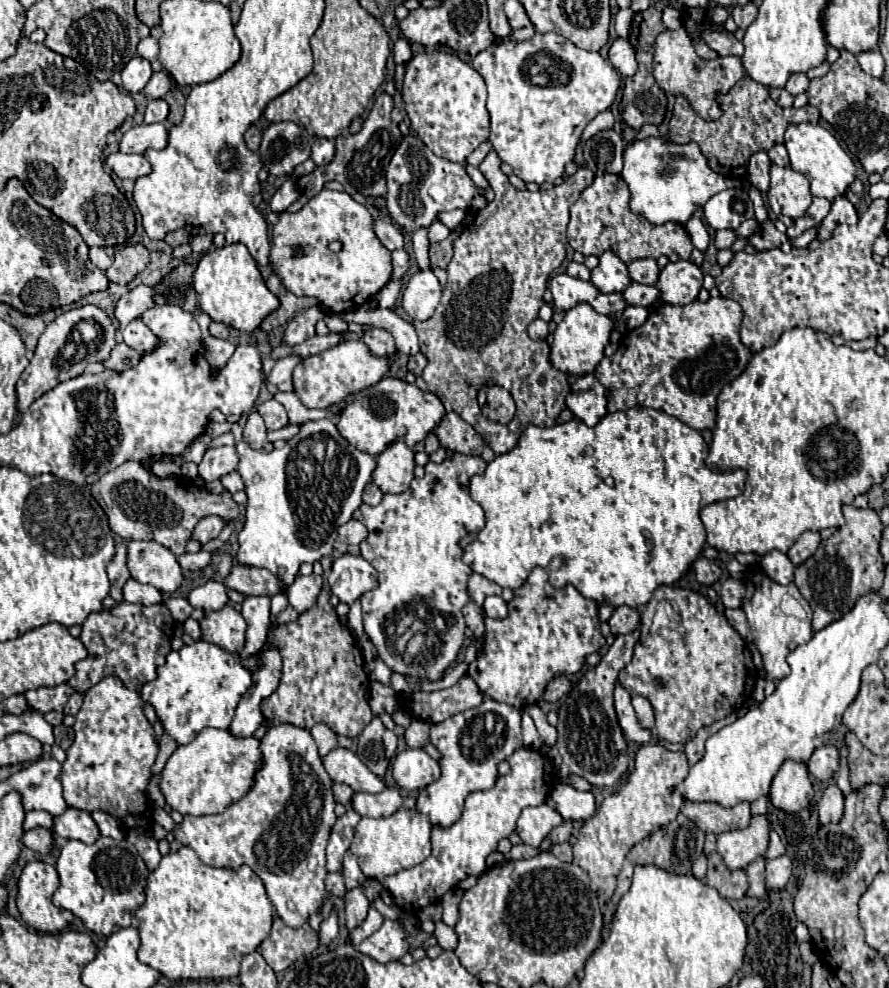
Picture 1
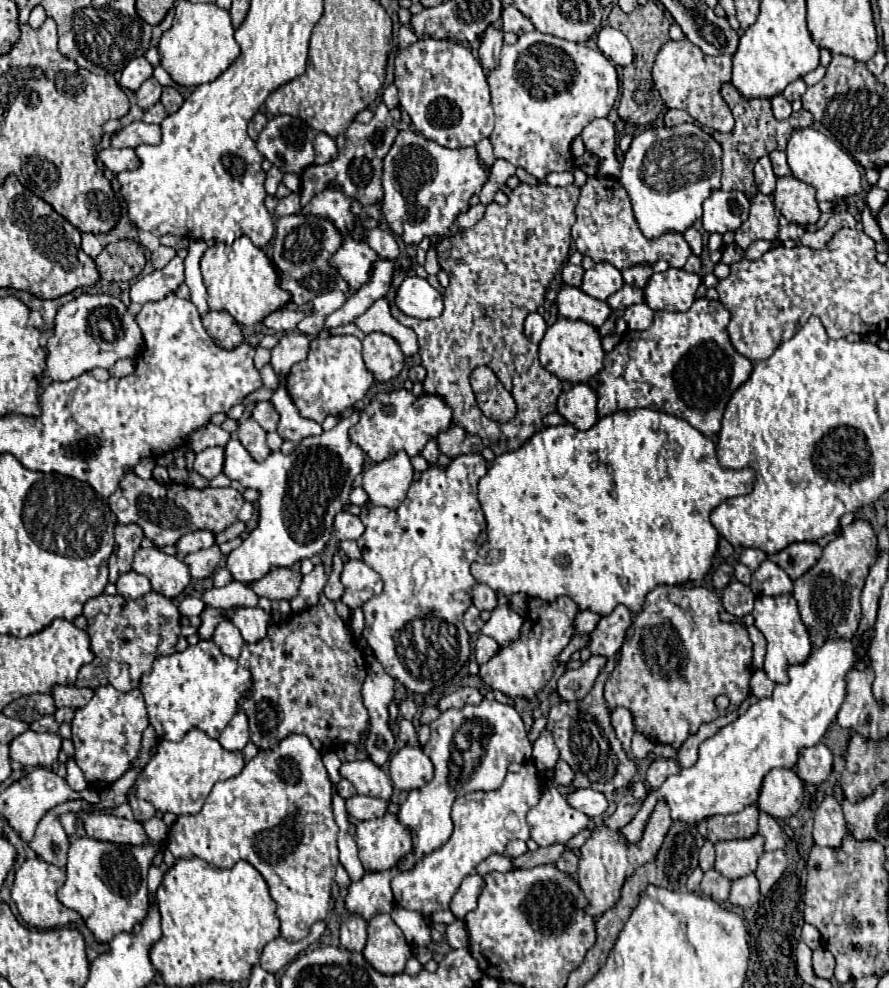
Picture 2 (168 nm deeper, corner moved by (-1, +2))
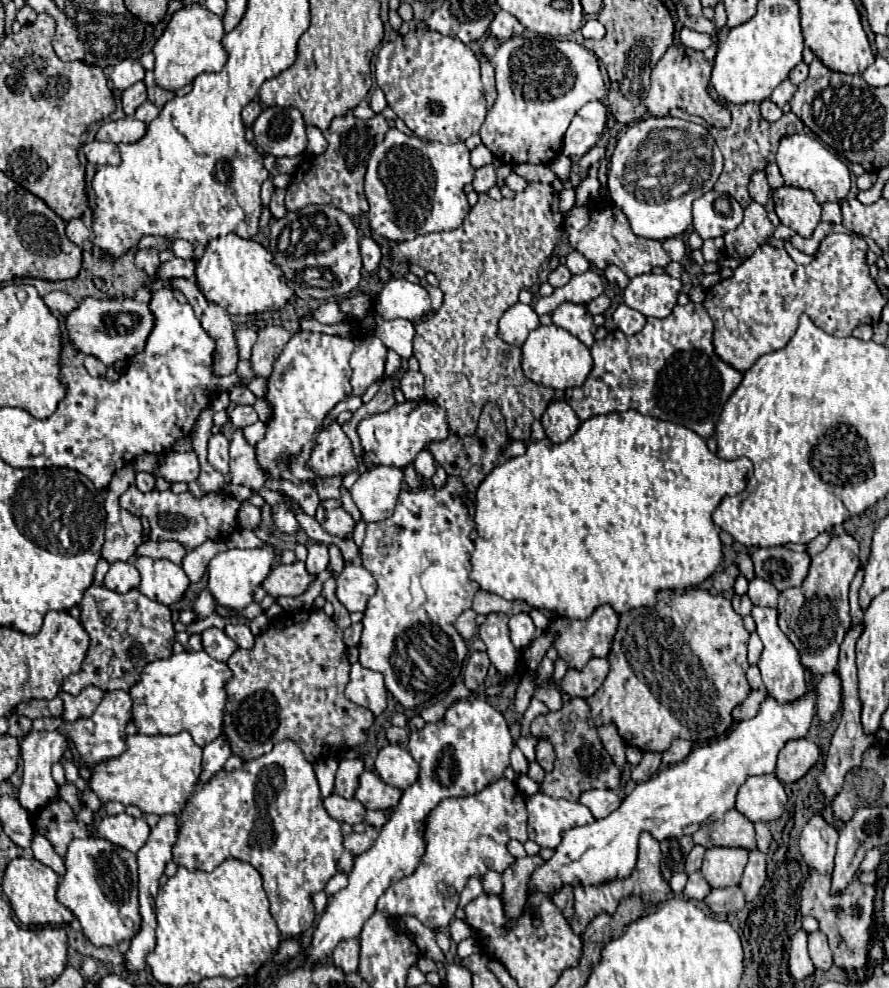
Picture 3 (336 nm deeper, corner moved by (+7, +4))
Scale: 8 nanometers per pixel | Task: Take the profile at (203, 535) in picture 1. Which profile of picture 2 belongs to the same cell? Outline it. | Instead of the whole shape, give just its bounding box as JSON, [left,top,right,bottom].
[177,530,215,558]

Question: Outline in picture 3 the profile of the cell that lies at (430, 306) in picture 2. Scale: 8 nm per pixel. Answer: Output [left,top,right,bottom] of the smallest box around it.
[375,278,431,320]

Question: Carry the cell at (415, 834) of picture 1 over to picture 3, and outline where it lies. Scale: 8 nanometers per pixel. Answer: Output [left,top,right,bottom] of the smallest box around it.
[345,826,377,856]

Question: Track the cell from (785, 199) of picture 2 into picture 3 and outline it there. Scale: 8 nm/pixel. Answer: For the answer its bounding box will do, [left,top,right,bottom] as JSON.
[773,186,821,238]

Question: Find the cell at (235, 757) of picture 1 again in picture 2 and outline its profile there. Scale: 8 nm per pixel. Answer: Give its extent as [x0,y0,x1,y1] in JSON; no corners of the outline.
[137,728,245,814]

